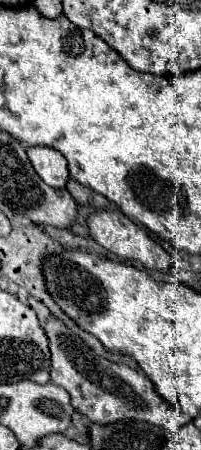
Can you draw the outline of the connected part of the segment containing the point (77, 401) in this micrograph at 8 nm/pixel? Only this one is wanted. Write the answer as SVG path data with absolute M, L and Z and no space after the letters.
M50 314L44 332L50 342L50 382L62 386L70 394L70 404L94 424L118 424L124 420L148 422L175 434L184 426L184 416L170 402L158 396L154 384L140 370L96 356L72 330L68 330L54 314Z

